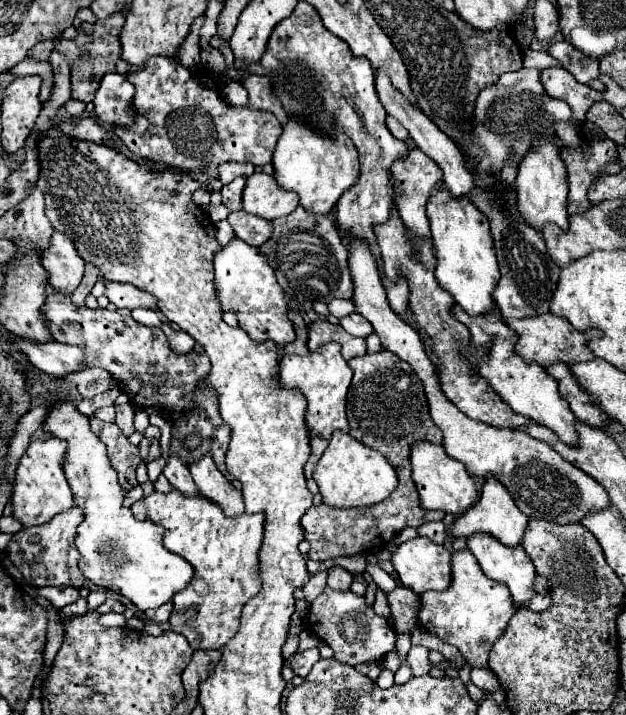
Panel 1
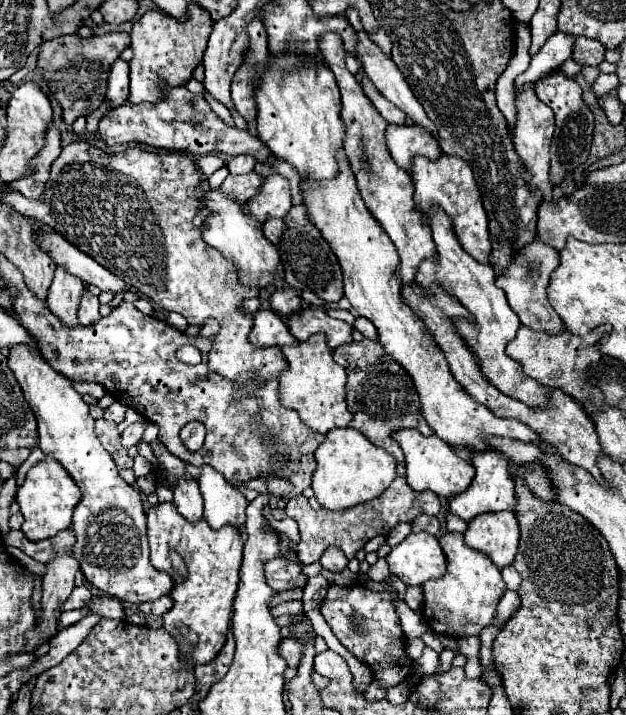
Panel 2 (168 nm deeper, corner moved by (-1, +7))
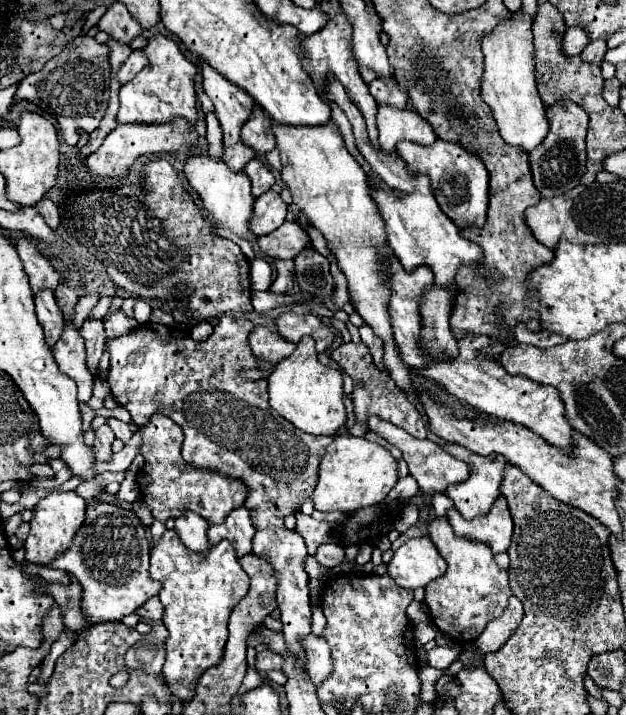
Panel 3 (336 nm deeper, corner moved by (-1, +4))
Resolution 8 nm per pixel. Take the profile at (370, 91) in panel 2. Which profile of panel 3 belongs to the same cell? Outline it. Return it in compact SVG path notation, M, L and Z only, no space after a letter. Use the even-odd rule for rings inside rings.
M374 79L374 81L368 85L368 89L370 89L370 95L376 99L376 103L392 105L392 107L406 107L406 105L408 105L406 91L402 91L396 81L386 83L386 81L382 81L382 79Z

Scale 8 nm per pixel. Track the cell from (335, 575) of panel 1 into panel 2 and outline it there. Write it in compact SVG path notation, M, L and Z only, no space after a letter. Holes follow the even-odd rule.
M328 548L328 550L322 554L320 564L322 564L322 568L326 568L326 570L340 572L340 570L344 570L344 568L346 568L348 558L346 558L338 548Z

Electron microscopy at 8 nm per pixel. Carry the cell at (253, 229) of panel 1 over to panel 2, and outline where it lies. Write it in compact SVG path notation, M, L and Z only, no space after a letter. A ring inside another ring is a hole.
M268 220L266 224L262 224L264 236L266 236L266 238L268 238L272 244L278 244L278 242L280 242L284 228L286 228L284 220Z

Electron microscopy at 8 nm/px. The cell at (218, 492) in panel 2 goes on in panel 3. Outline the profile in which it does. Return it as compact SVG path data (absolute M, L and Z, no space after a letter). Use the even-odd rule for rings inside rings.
M242 505L242 507L236 507L236 511L232 511L222 523L210 525L208 539L210 539L210 543L228 539L234 545L238 557L242 557L252 551L254 533L256 533L256 529L252 523L252 511L248 511Z

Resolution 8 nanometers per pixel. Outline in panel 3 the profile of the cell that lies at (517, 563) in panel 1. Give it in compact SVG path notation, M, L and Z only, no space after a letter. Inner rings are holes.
M500 497L488 515L466 521L456 509L448 511L448 521L458 537L486 543L492 553L504 553L510 547L512 539L512 517L506 505L506 499Z

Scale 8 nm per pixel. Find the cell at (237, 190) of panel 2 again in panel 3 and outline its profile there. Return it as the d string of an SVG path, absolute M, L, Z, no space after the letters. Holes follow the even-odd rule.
M252 159L246 167L244 167L244 173L250 177L252 181L252 195L254 197L260 197L262 193L266 193L272 185L274 185L274 175L272 171L258 159Z

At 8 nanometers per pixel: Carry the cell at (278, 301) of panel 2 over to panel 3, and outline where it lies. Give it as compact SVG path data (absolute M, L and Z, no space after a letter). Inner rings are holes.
M274 261L276 269L278 269L278 277L276 281L272 283L270 291L272 293L292 293L292 287L294 287L294 263L292 261Z

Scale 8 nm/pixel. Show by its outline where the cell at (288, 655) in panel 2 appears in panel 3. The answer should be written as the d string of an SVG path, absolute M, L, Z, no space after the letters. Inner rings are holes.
M270 649L260 651L256 655L256 669L262 671L262 673L268 673L272 669L282 669L282 665L284 665L284 657L274 653L274 651L270 651Z

